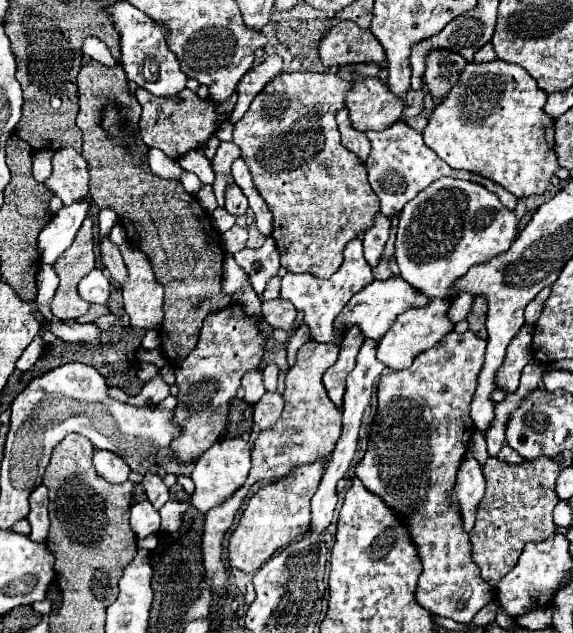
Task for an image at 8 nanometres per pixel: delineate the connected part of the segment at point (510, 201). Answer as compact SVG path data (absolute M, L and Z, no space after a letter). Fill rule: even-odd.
M397 121L393 123L389 129L385 131L369 131L367 133L373 149L369 155L369 179L371 179L371 187L377 193L377 197L381 199L381 213L387 217L393 217L397 213L403 211L405 203L409 203L419 191L423 191L425 187L429 187L433 181L441 179L441 177L457 177L457 179L467 179L467 181L475 181L479 185L483 185L485 189L489 189L491 193L495 193L501 203L505 203L505 207L515 209L517 207L517 197L511 195L507 189L503 189L501 185L497 185L495 181L489 181L483 175L477 173L469 173L469 171L457 171L451 169L445 161L441 161L425 143L423 143L423 135L415 129L411 129L405 121Z

